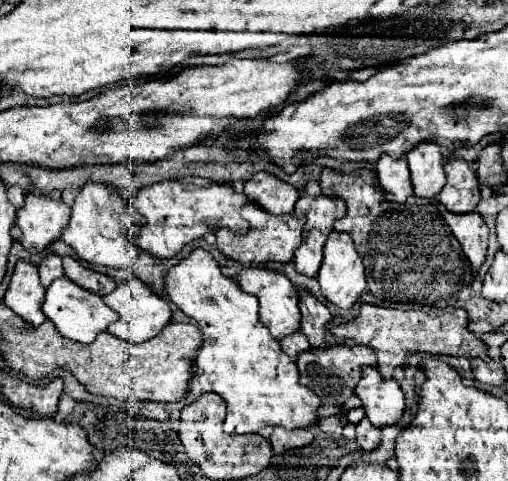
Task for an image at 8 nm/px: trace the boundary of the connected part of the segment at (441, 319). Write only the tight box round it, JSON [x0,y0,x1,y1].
[333,305,487,369]

